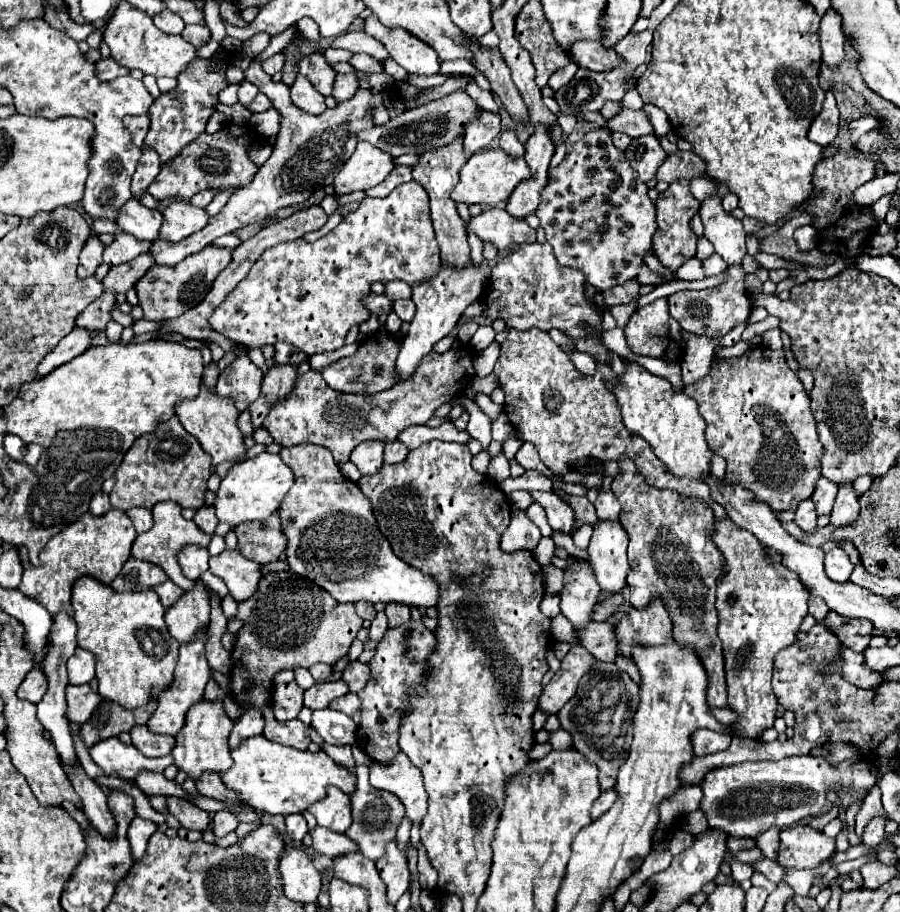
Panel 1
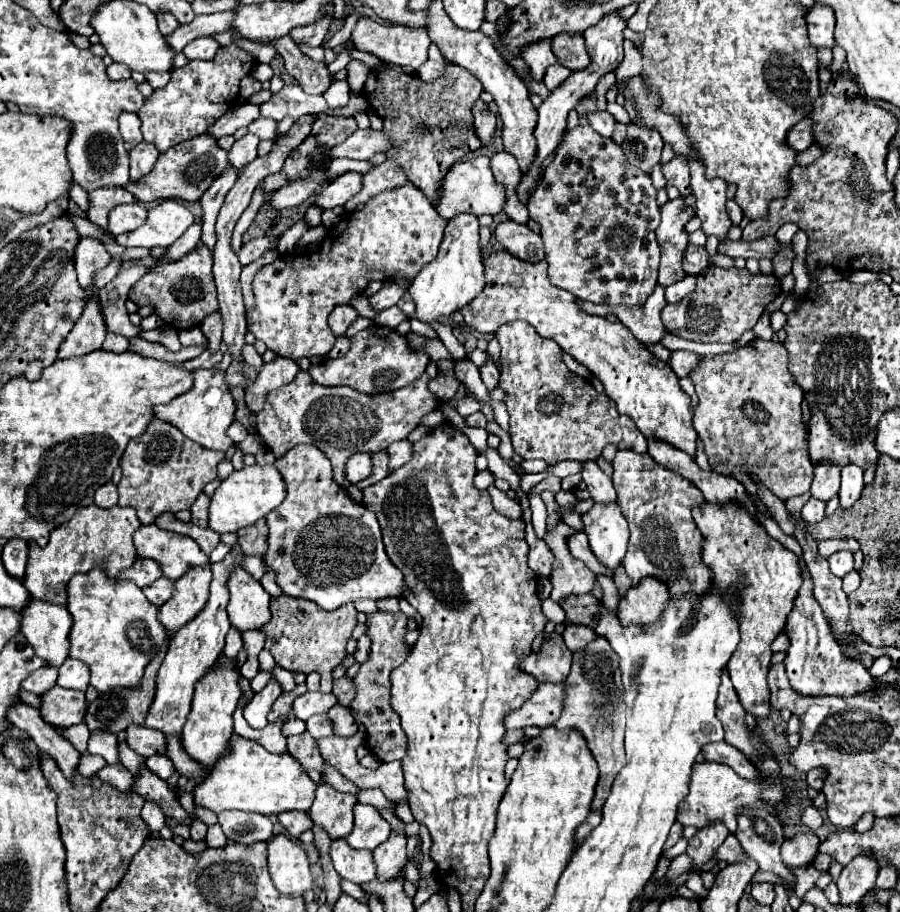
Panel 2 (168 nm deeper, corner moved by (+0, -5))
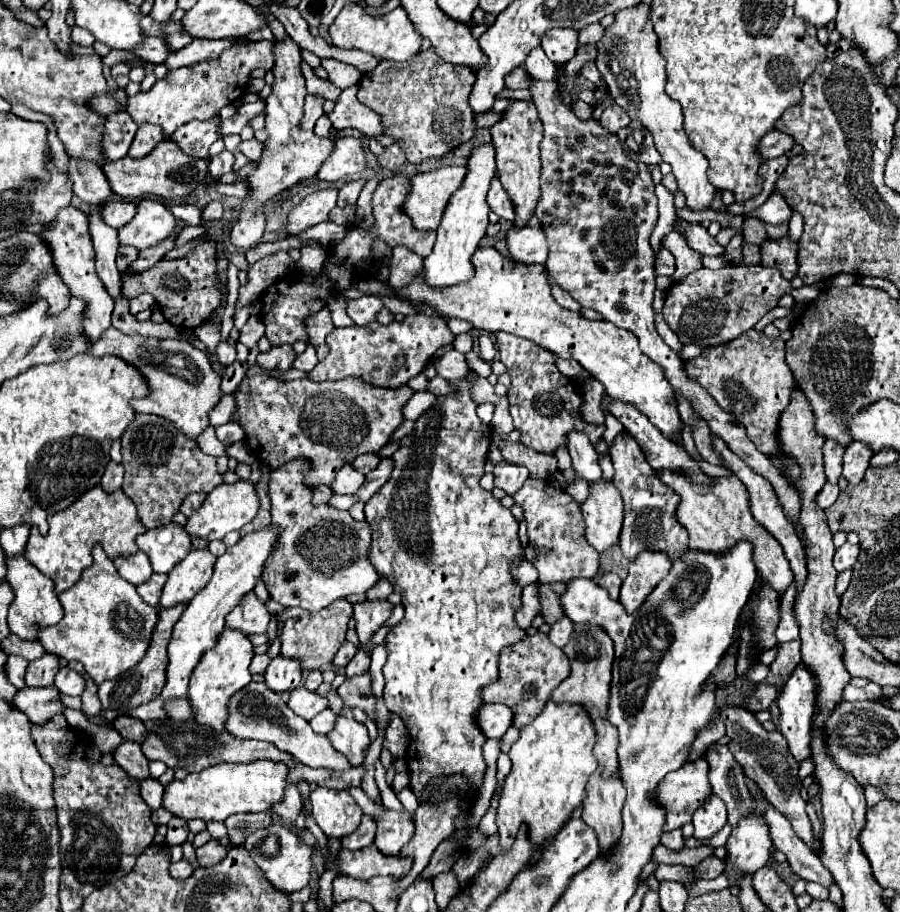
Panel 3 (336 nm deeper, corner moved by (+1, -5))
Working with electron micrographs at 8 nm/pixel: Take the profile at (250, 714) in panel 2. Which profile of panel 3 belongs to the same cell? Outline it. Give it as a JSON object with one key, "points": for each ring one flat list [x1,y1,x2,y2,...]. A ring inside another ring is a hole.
{"points":[[279,655,269,663,269,667,265,671,265,685,277,693,291,691,299,685,301,675,303,675,303,671,299,667,299,661,285,659]]}

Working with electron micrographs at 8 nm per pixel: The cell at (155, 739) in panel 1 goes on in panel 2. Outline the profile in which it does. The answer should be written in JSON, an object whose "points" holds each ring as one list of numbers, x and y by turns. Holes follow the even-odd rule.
{"points":[[130,725,126,729,126,735,130,749,134,749,142,757,166,753,166,737,158,729,148,729,146,725]]}

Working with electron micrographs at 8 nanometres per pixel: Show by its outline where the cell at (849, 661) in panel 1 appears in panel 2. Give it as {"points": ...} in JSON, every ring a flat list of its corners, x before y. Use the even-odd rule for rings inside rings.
{"points":[[800,565,802,573,802,587,796,595,796,603,792,613,788,615,788,637,790,637,790,649,786,653,784,665,790,679,792,689,798,695,804,697,822,697,822,695,856,695,870,691,876,681,870,677,868,669,862,663,848,661,840,653,840,645,836,643,824,613,816,599,812,597,812,579,806,571,806,567]]}

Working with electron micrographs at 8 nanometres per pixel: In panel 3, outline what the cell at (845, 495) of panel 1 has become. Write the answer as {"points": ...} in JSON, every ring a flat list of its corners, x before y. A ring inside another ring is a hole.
{"points":[[853,441,853,445,849,445,845,449,845,457,843,457,843,477,851,483,851,485,859,485,863,481,863,475,869,467,869,459,873,457,871,449,867,449,867,445]]}

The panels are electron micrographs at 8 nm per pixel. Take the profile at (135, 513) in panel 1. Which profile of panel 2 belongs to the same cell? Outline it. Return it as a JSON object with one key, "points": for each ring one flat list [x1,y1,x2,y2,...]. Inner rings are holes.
{"points":[[142,525,134,533,136,555,154,559,164,577,178,579,194,565,206,565,208,557,200,551,194,539,158,529,158,525]]}

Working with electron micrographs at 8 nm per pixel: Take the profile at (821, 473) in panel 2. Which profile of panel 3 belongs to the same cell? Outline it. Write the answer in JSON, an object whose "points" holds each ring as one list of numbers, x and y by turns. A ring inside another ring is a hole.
{"points":[[827,439,823,445,823,461,825,461,825,477,827,483,837,485,841,477,841,465,843,465,843,447,837,441]]}

